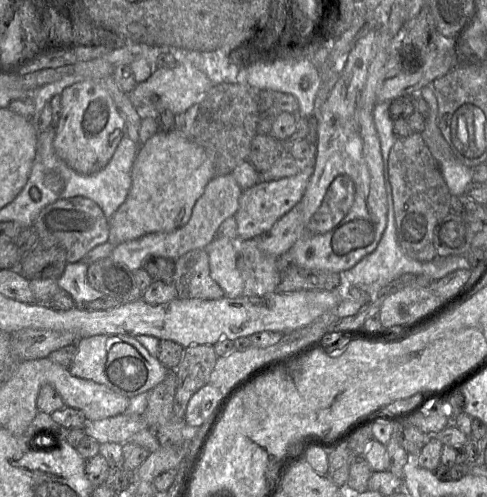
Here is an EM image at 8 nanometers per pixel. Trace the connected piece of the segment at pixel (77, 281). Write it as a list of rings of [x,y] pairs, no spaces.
[[[82,260],[67,263],[57,283],[60,289],[70,293],[76,306],[84,306],[104,296],[88,283],[87,265]]]

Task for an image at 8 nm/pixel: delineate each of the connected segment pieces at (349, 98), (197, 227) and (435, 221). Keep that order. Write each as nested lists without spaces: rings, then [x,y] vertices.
[[[386,16],[383,27],[366,23],[345,66],[321,108],[314,171],[300,201],[301,230],[289,250],[297,267],[340,273],[354,267],[378,246],[387,226],[387,195],[380,140],[373,121],[377,93],[390,55]]]
[[[231,173],[215,176],[209,181],[203,194],[196,201],[190,220],[186,225],[172,232],[151,233],[135,240],[123,242],[114,246],[109,257],[114,262],[124,264],[134,272],[141,269],[144,260],[151,256],[175,261],[189,251],[206,249],[216,238],[216,233],[222,222],[229,217],[235,216],[239,208],[242,191]]]
[[[421,133],[396,140],[389,153],[388,174],[393,194],[396,235],[401,249],[417,261],[434,260],[437,257],[434,231],[451,212],[451,193]]]

